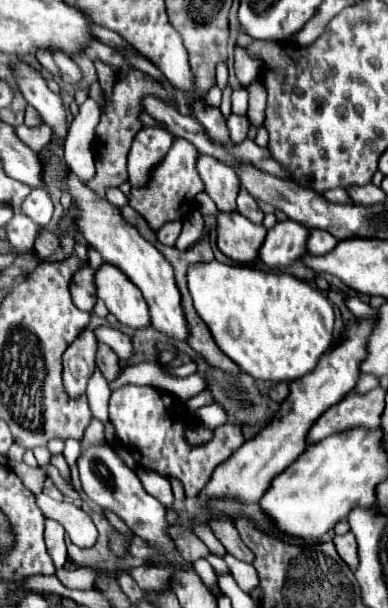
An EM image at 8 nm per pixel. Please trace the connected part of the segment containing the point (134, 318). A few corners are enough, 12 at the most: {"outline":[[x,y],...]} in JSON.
{"outline":[[117,267],[95,275],[99,299],[119,323],[151,323],[141,291]]}

